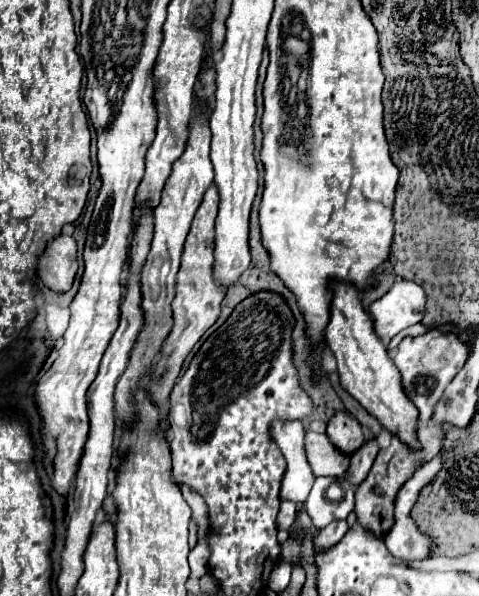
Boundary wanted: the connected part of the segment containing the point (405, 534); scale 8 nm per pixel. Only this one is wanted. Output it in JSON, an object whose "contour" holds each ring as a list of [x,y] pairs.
{"contour":[[[438,453],[434,459],[430,459],[430,463],[422,465],[422,467],[402,485],[402,489],[400,489],[400,493],[398,493],[398,497],[396,497],[396,507],[394,507],[395,523],[388,535],[384,538],[387,549],[396,559],[422,561],[422,559],[428,559],[428,557],[432,555],[434,541],[432,541],[430,535],[426,535],[426,533],[422,533],[422,531],[418,529],[418,525],[416,525],[414,519],[410,517],[410,509],[412,509],[412,505],[416,503],[420,489],[422,489],[426,483],[430,483],[430,481],[436,477],[436,473],[438,473],[440,469],[442,469],[442,453]]]}

